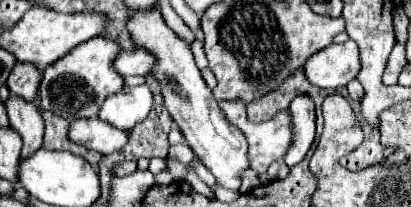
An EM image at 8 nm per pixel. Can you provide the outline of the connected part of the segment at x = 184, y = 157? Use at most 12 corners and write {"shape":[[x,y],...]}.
{"shape":[[187,144],[169,148],[167,158],[184,164],[200,162]]}

